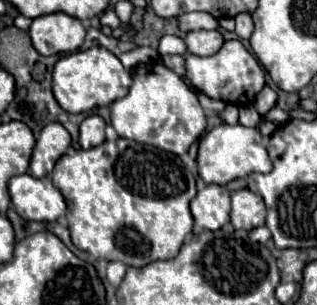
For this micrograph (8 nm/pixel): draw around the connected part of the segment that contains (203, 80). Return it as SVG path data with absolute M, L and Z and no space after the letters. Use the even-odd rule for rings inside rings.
M226 41L224 47L210 57L198 57L188 53L186 55L186 75L188 79L208 97L220 99L226 103L240 103L248 105L254 101L254 97L264 87L264 69L256 61L254 55L246 51L246 47L240 41Z

